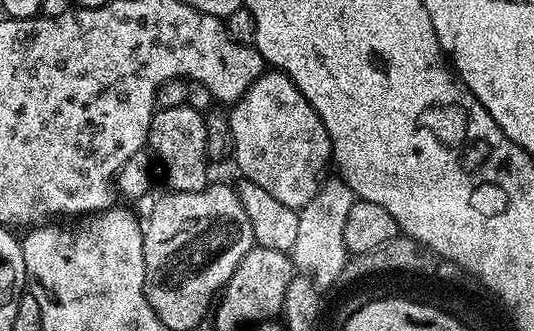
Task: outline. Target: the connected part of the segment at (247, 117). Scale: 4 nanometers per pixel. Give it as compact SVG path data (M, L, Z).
M263 71L260 79L254 81L250 90L232 106L228 116L234 139L232 157L234 161L238 160L238 165L242 168L241 176L264 187L268 195L276 195L276 199L280 199L280 203L284 203L289 209L297 211L304 208L320 188L324 177L322 168L331 164L332 146L320 115L311 107L308 99L304 99L296 83L292 83L286 73Z

